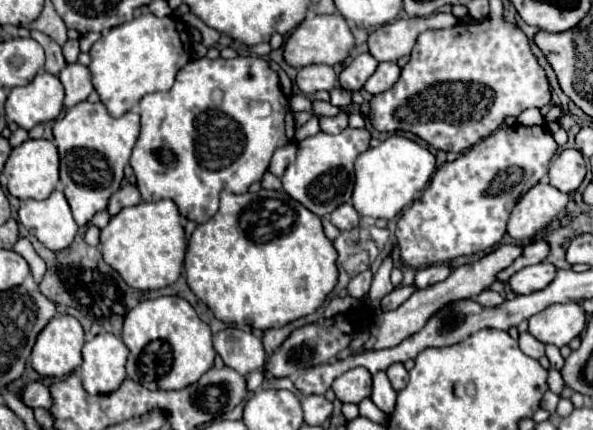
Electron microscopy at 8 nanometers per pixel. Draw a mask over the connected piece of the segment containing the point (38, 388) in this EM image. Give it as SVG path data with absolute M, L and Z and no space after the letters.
M29 383L21 395L23 403L31 409L35 407L51 407L51 395L49 395L49 389L43 385L43 383Z

